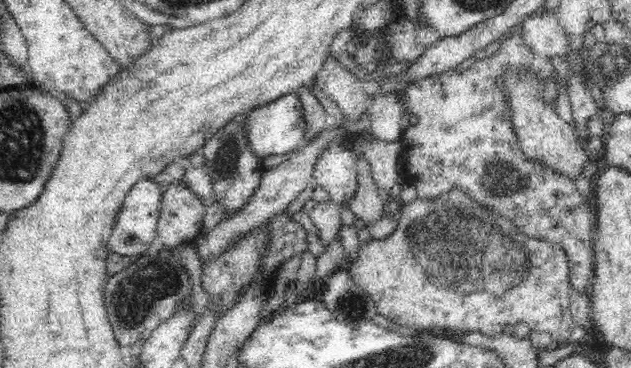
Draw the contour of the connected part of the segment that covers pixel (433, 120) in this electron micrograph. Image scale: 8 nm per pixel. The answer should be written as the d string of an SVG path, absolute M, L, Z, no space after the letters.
M516 31L505 37L500 48L490 57L476 59L462 73L454 68L435 75L418 79L409 84L405 94L398 94L398 102L404 111L415 113L418 122L410 125L399 139L404 163L404 182L413 186L417 198L433 200L451 191L461 191L477 204L500 213L527 238L561 245L569 260L570 287L579 293L590 293L594 268L595 216L583 200L575 180L557 174L553 168L545 167L539 161L528 158L520 148L511 121L512 111L502 93L502 75L509 68L530 67L533 52L524 44L523 36Z

